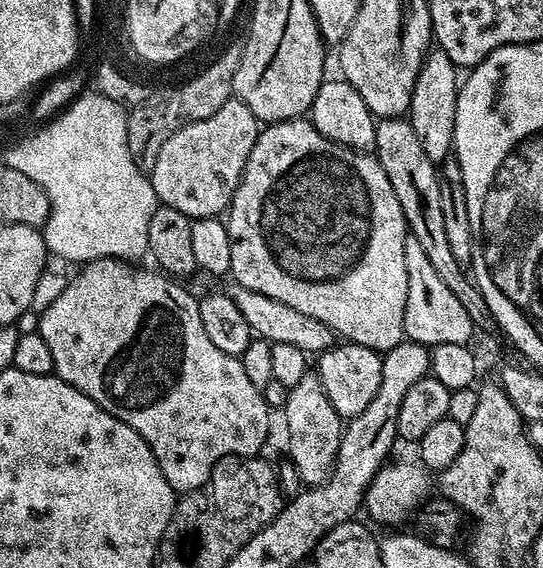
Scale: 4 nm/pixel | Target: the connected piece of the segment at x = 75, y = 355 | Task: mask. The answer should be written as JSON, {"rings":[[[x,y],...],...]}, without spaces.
{"rings":[[[98,258],[95,262],[85,263],[82,270],[50,303],[46,306],[46,311],[41,311],[36,333],[44,336],[44,341],[48,344],[48,349],[52,352],[52,364],[54,374],[64,379],[72,388],[84,392],[100,408],[104,408],[112,416],[116,416],[124,424],[128,424],[142,437],[148,444],[148,448],[156,456],[160,464],[160,472],[164,472],[164,480],[176,492],[185,492],[200,488],[210,479],[212,468],[221,458],[249,458],[257,455],[258,450],[266,442],[266,437],[270,434],[270,417],[272,411],[266,405],[262,391],[252,380],[248,380],[241,361],[233,354],[220,352],[212,340],[208,340],[208,332],[204,332],[204,320],[200,320],[200,308],[198,298],[190,295],[182,287],[181,281],[159,272],[157,269],[141,270],[138,264],[131,264],[126,260],[117,258]]]}

